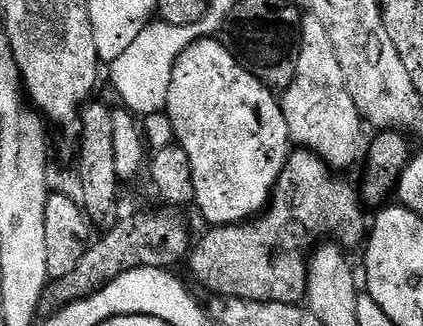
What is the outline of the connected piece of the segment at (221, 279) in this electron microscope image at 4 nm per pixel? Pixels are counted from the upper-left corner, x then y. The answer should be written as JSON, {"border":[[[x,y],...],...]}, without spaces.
{"border":[[[295,149],[287,158],[277,184],[270,191],[270,201],[261,214],[234,226],[207,229],[207,234],[193,243],[188,263],[195,280],[214,296],[239,298],[245,302],[301,303],[306,296],[306,267],[315,245],[314,238],[321,234],[338,234],[337,241],[349,248],[357,242],[358,245],[365,243],[368,237],[368,214],[366,218],[367,211],[360,201],[359,191],[329,173],[333,174],[318,155],[310,150]]]}

